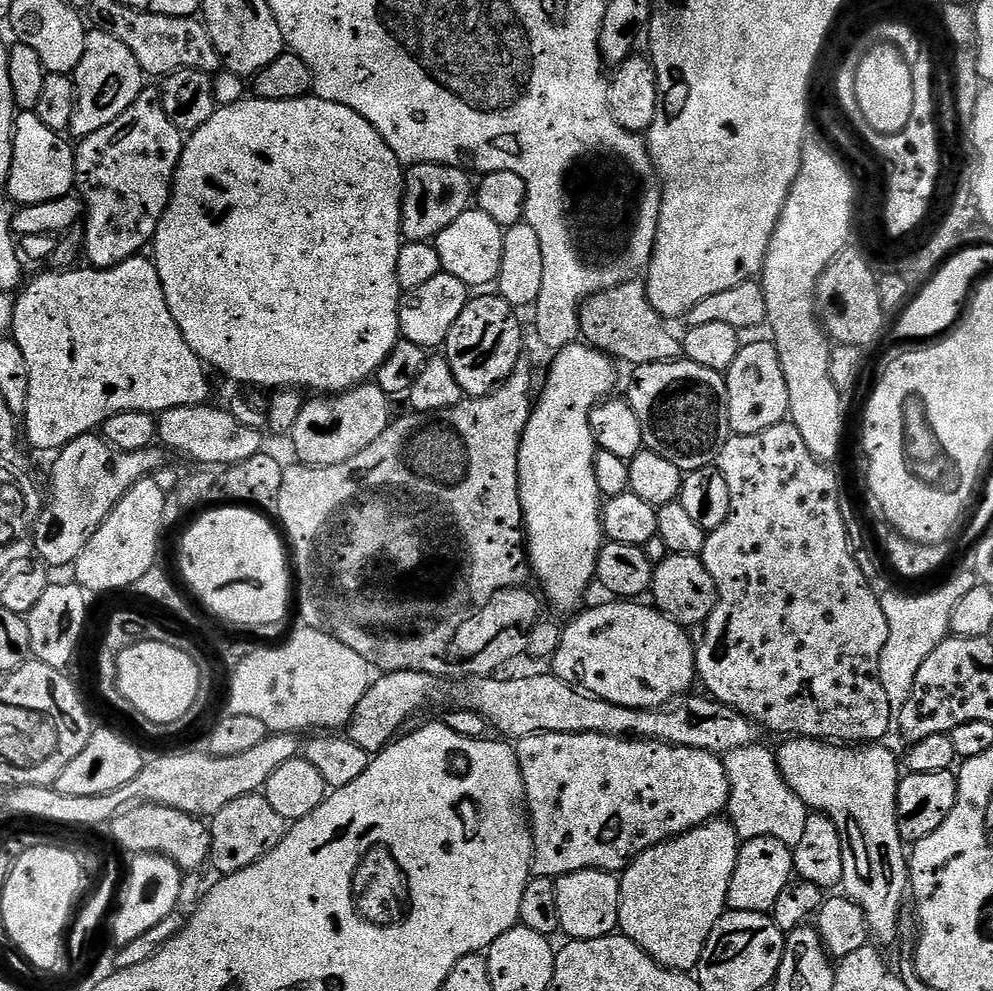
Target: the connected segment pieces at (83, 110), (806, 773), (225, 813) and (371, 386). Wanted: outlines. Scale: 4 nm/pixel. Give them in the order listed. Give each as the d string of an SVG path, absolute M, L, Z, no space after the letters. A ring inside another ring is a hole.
M92 30L86 38L82 62L78 62L76 67L74 83L77 109L72 115L70 132L76 138L83 138L102 130L102 126L110 126L114 118L130 110L138 94L146 87L146 73L138 66L138 58L134 58L118 38Z
M788 738L783 741L784 745L775 753L777 765L780 767L780 774L787 782L791 791L794 792L808 806L813 813L829 816L840 831L840 841L842 842L842 874L846 878L846 895L853 900L864 912L864 917L868 920L868 931L873 937L881 940L879 943L892 944L896 940L896 927L900 924L900 903L910 888L910 856L906 851L903 838L898 834L898 822L896 821L896 791L902 779L902 768L898 763L898 756L891 752L880 742L868 742L863 746L841 746L836 742L825 742L823 740L810 740L807 738Z
M262 794L239 796L234 798L234 802L226 802L226 806L222 806L222 810L218 810L218 814L210 820L212 872L226 877L238 870L246 870L246 866L254 866L254 862L270 854L270 850L282 842L289 827L289 821L284 820L282 814L278 814L278 810L274 810L274 806L270 806Z
M365 382L347 392L320 394L305 403L290 433L295 459L311 468L338 466L366 450L390 423L390 398L374 382Z

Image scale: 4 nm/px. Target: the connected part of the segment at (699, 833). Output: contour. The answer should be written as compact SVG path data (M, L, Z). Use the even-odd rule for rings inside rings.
M717 818L647 848L620 876L619 931L629 936L646 955L654 958L662 967L691 973L702 958L702 950L714 926L728 908L730 878L738 862L741 843L734 825L727 819Z

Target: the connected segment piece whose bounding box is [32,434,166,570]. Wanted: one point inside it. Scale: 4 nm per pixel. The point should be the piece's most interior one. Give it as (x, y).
(90, 476)

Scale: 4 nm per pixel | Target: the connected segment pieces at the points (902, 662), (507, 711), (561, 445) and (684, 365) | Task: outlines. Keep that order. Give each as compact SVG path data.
M971 571L956 572L933 592L920 592L917 596L907 596L904 592L888 592L880 596L882 614L886 614L888 623L888 637L880 659L880 677L882 690L886 690L886 698L890 698L893 713L898 714L902 706L906 706L906 698L910 698L910 690L914 690L914 678L918 678L922 662L926 662L926 658L934 654L941 642L949 639L954 606L962 602L962 594L970 591L977 582Z
M385 672L377 675L366 694L362 694L362 702L358 702L346 725L346 736L362 746L362 750L375 754L397 739L402 732L400 727L423 708L457 704L489 720L504 738L533 736L539 732L593 732L603 736L658 740L662 744L676 744L679 748L697 748L717 754L750 746L761 739L762 732L755 720L707 694L681 694L663 708L627 708L606 702L559 680L554 674L547 675L520 676L517 680L468 678L459 688L456 685L459 683L425 672Z
M583 342L567 344L553 356L556 357L548 368L544 389L540 396L538 392L535 397L528 425L520 439L518 486L524 515L526 551L528 562L532 565L533 577L538 581L542 592L544 587L543 595L546 600L548 595L548 600L554 607L575 613L585 603L583 600L588 587L593 587L598 554L606 543L602 497L598 490L598 478L594 478L594 458L598 449L594 434L590 430L590 414L597 404L613 395L617 365L611 356L606 356Z
M683 358L637 364L631 372L626 399L638 414L645 449L662 454L685 474L709 467L730 435L725 373L706 370L706 366Z

